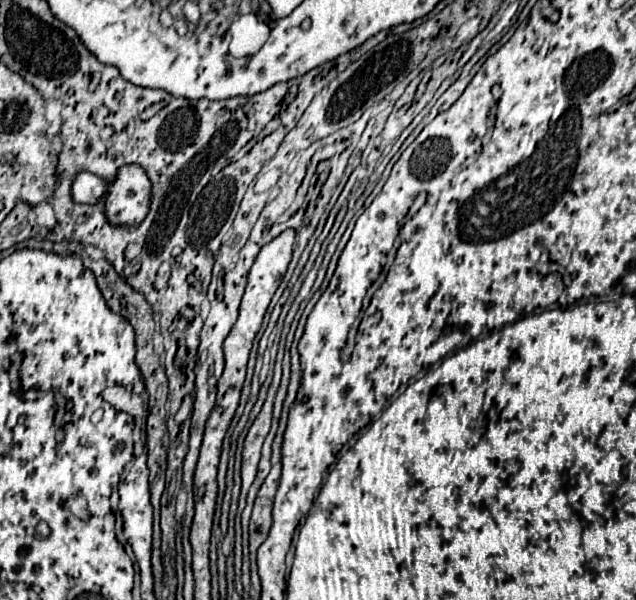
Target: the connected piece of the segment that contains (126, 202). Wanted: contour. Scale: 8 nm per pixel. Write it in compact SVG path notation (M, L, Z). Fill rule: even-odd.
M123 166L113 181L111 198L111 224L113 226L137 226L143 222L149 210L151 182L141 166Z

